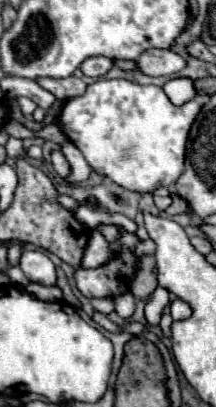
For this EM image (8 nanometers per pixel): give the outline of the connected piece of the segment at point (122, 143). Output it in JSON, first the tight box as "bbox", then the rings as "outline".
{"bbox":[58,80,200,194],"outline":[[[98,80],[90,84],[82,96],[64,102],[58,116],[58,126],[66,134],[66,138],[84,154],[90,168],[100,176],[110,178],[126,190],[152,194],[156,188],[172,186],[180,178],[184,170],[188,132],[200,108],[200,98],[192,98],[182,106],[174,106],[160,86],[142,86],[130,80]]]}

